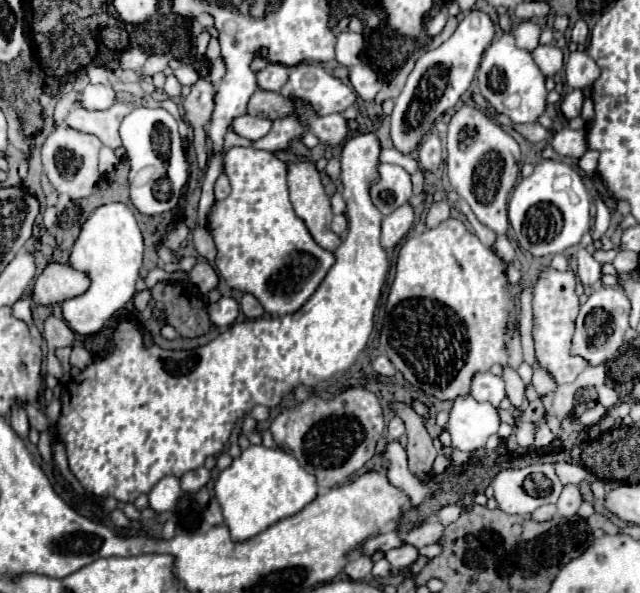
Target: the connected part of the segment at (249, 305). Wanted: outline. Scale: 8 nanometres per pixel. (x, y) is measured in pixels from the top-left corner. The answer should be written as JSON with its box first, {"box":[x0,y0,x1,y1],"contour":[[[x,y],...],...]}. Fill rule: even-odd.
{"box":[241,293,265,319],"contour":[[[245,293],[243,299],[241,299],[241,311],[243,311],[245,317],[249,317],[249,319],[257,319],[257,317],[261,317],[261,315],[265,313],[263,307],[261,307],[261,303],[259,303],[253,295],[249,295],[249,293]]]}

